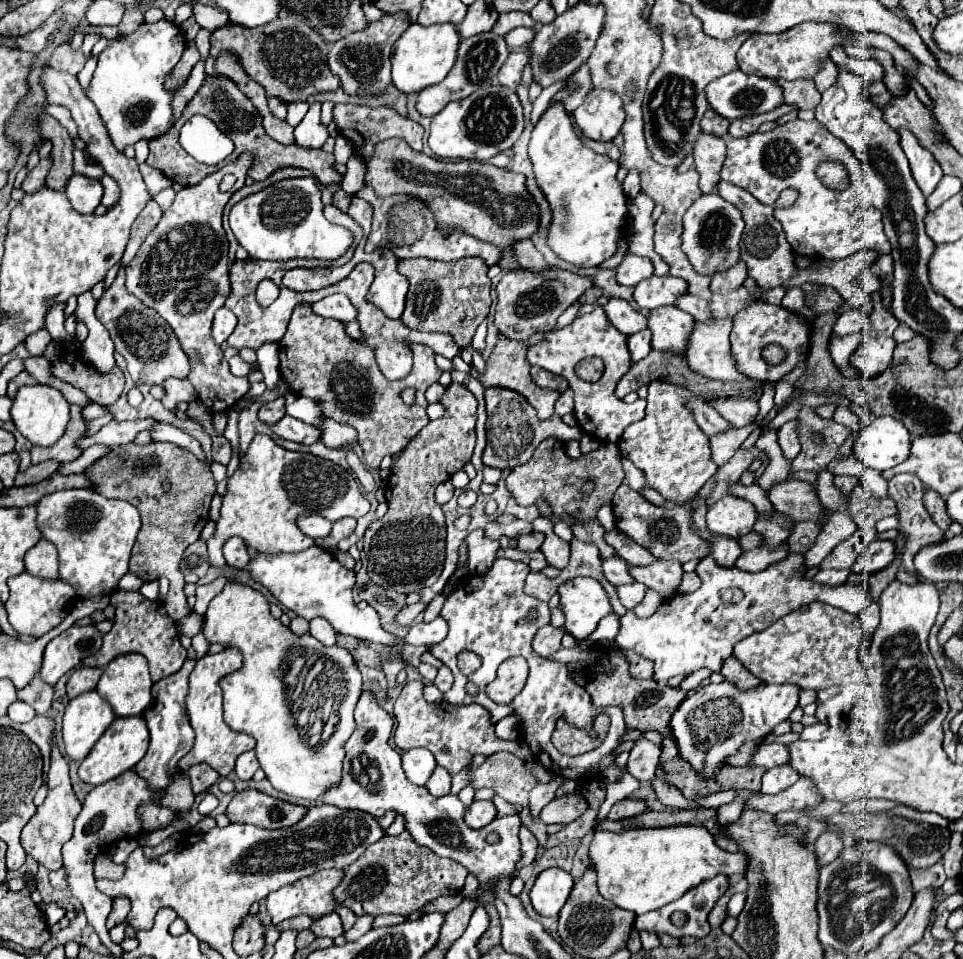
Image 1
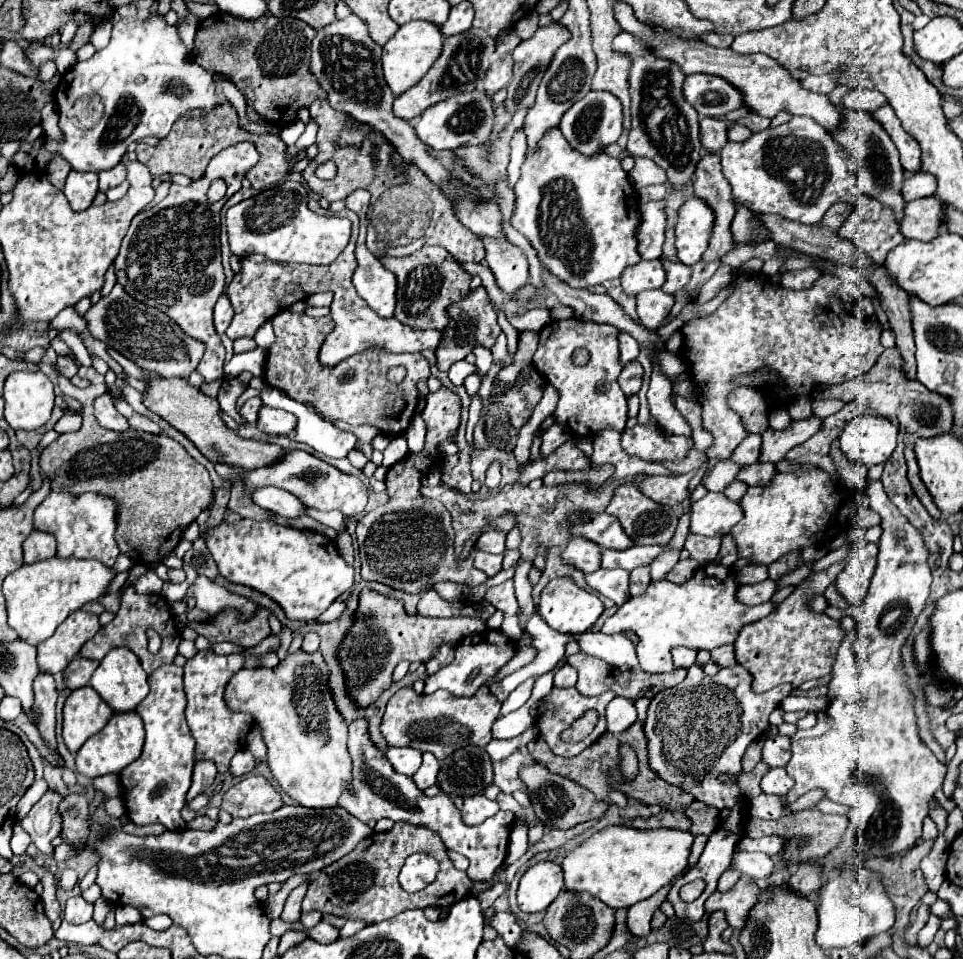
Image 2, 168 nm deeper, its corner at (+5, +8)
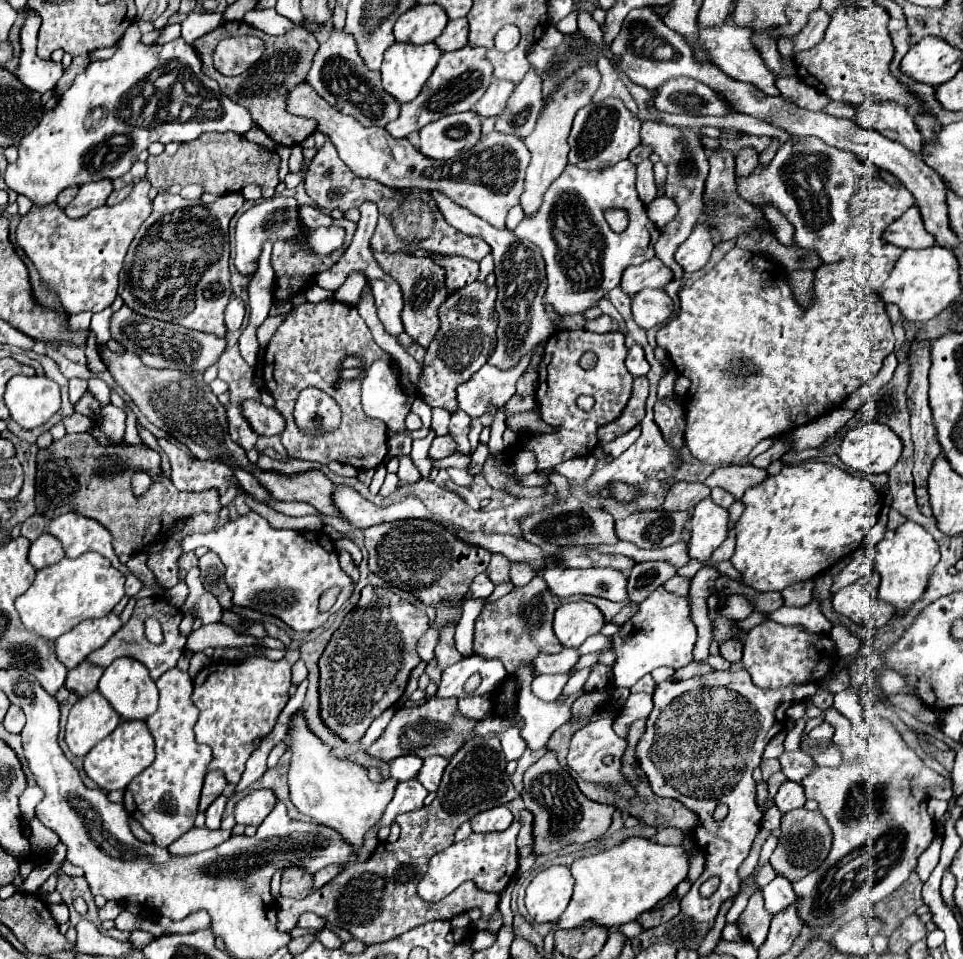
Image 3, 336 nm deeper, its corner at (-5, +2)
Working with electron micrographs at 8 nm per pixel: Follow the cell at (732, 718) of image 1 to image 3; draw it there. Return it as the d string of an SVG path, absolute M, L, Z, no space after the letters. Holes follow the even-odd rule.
M745 669L713 671L685 681L655 685L653 711L635 747L635 757L655 795L681 801L699 819L693 841L705 853L705 869L681 899L681 911L695 921L713 921L721 903L739 893L741 879L737 869L749 855L761 827L761 811L755 805L753 769L761 765L765 745L783 729L785 711L795 701L799 703L815 693L817 683L757 691ZM719 803L729 807L729 815L715 823L713 811ZM713 875L721 879L721 885L705 899L699 893L699 885Z

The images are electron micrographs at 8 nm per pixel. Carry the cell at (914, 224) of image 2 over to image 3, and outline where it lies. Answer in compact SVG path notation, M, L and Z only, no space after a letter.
M915 205L883 231L883 239L901 249L927 249L935 245L935 239L923 227L923 219L919 219L919 209Z

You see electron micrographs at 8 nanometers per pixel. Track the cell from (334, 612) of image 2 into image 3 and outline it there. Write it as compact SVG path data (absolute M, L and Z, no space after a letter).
M289 647L281 661L271 659L247 659L245 663L213 661L205 665L193 679L193 703L199 709L195 723L197 743L207 743L213 749L213 761L209 771L219 769L225 773L227 783L237 785L245 763L259 747L277 721L277 715L289 701L291 667L299 661L299 647Z

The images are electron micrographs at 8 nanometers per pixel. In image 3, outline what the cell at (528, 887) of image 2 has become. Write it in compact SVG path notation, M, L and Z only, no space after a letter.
M553 865L537 873L525 891L525 907L537 923L555 923L573 895L573 879L567 867Z

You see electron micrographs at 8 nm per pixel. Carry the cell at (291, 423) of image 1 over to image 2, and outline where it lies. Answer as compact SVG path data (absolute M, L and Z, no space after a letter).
M263 405L257 419L257 427L267 435L291 435L297 427L297 417L293 413Z

